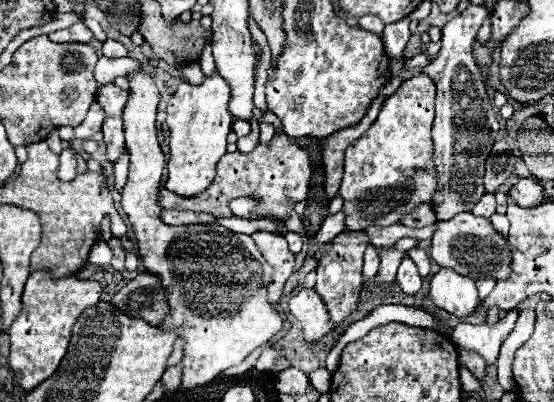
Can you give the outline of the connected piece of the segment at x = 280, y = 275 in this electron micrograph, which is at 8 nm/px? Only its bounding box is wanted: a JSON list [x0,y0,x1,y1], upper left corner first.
[251,230,297,302]

